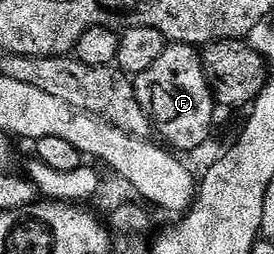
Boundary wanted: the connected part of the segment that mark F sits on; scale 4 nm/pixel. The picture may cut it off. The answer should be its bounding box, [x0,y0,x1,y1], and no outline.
[136,42,216,151]

